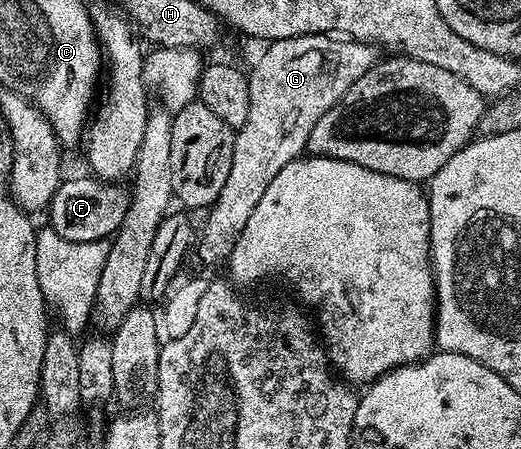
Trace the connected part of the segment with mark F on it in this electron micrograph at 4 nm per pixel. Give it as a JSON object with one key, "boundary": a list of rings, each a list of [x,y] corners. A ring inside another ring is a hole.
{"boundary":[[[94,176],[75,177],[72,181],[60,180],[57,191],[49,206],[49,226],[61,235],[61,239],[73,243],[89,243],[93,240],[110,238],[121,227],[125,211],[131,202],[128,190],[123,187],[112,187],[108,182]]]}

